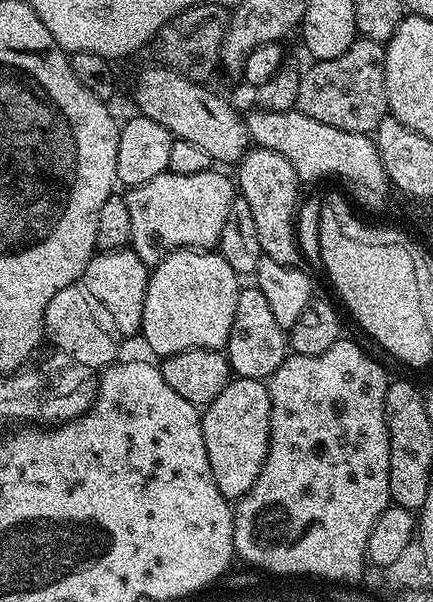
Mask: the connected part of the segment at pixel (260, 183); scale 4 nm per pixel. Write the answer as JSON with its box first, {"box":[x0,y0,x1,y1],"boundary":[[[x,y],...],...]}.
{"box":[237,149,301,266],"boundary":[[[248,149],[237,164],[237,190],[253,212],[257,240],[263,249],[262,257],[277,260],[277,264],[295,266],[299,258],[299,242],[295,239],[295,205],[299,202],[301,183],[293,164],[272,150]]]}

